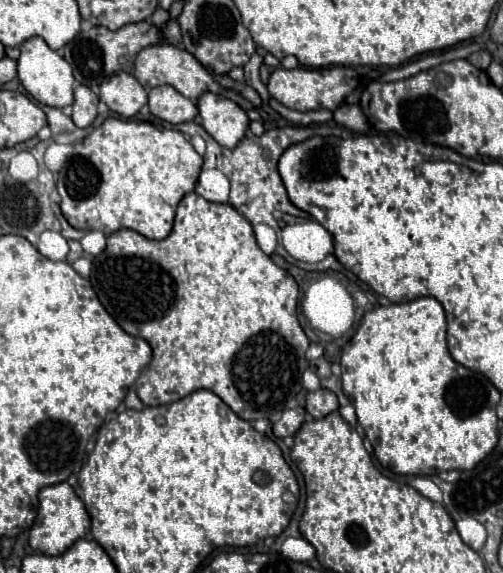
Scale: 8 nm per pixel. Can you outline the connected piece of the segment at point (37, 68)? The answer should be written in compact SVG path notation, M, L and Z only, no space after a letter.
M30 38L20 46L20 58L18 58L18 78L28 90L32 98L36 98L40 104L48 104L54 108L64 108L74 102L72 96L72 86L74 86L74 76L70 64L54 52L42 38Z

